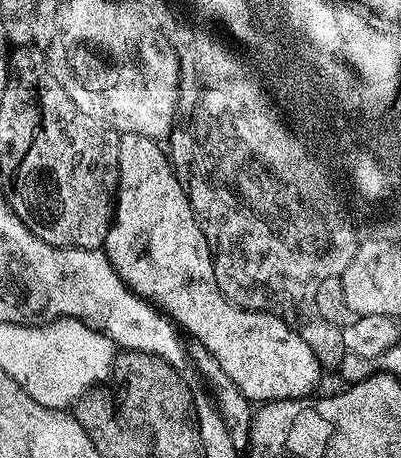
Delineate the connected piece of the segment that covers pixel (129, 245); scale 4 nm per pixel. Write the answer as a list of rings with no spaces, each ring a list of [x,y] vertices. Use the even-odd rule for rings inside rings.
[[[121,135],[121,175],[113,227],[107,232],[103,247],[109,263],[140,298],[149,299],[182,331],[190,330],[250,402],[264,404],[310,397],[321,382],[321,361],[284,318],[264,310],[246,310],[223,296],[215,280],[209,245],[193,215],[186,187],[161,146],[155,138]]]

